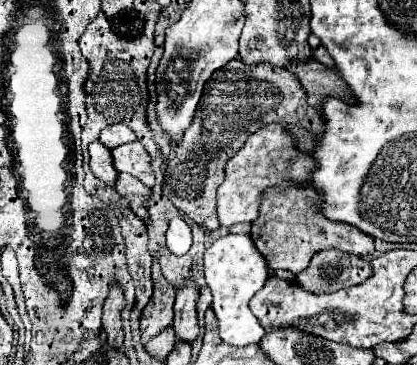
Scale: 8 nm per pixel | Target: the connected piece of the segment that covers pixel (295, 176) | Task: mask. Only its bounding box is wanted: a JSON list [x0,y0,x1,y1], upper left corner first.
[218,125,318,227]

